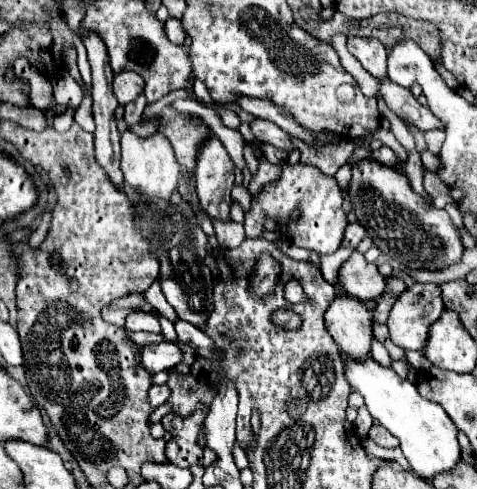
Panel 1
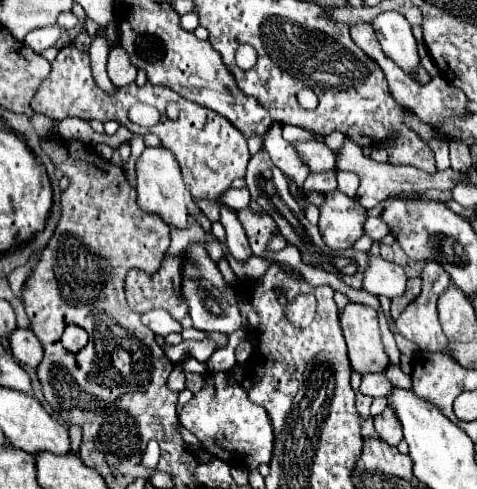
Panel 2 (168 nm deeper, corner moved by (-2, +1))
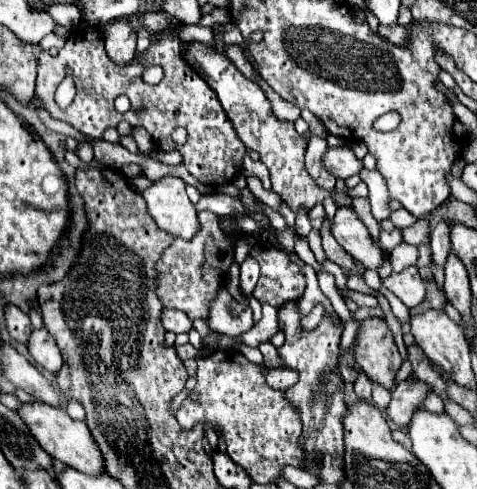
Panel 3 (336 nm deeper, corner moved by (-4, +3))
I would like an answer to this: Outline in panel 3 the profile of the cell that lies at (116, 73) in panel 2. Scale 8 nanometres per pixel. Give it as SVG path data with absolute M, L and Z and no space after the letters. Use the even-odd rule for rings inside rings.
M108 22L104 26L104 32L104 44L110 60L114 60L116 64L128 64L130 60L134 60L136 32L128 26L128 22Z

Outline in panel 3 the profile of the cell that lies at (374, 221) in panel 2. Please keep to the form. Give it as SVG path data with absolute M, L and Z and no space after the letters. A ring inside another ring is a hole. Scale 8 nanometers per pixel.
M400 208L400 210L396 210L396 212L392 212L392 214L390 214L390 222L392 222L398 230L402 230L402 228L412 226L412 224L416 222L416 218L414 218L408 210Z

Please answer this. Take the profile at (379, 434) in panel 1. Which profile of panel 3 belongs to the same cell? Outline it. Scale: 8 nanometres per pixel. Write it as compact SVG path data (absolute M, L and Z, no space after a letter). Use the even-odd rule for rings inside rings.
M416 380L416 382L400 382L394 390L392 390L392 400L386 408L386 416L398 424L400 428L410 424L410 418L414 414L414 408L420 408L424 402L424 396L430 392L430 388Z

